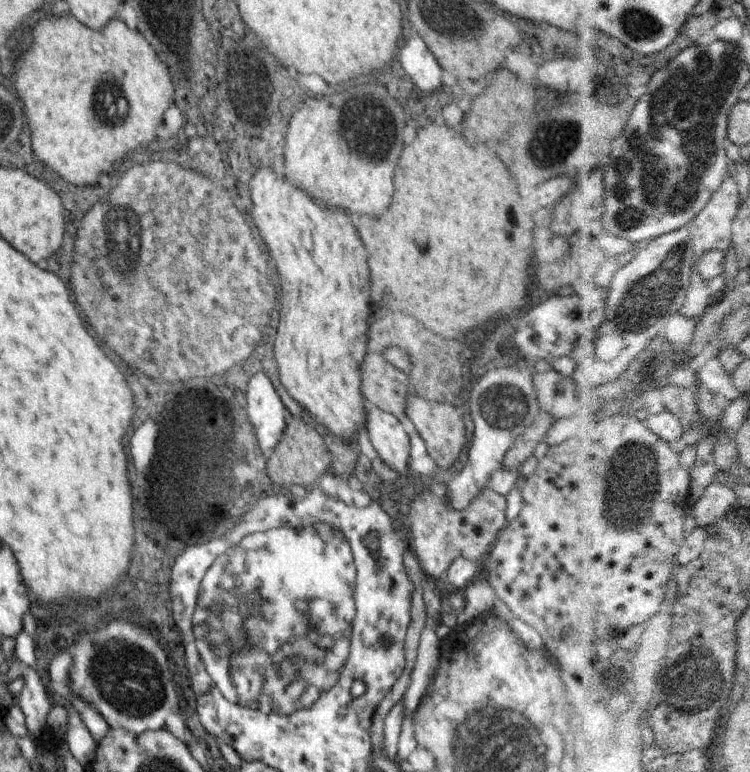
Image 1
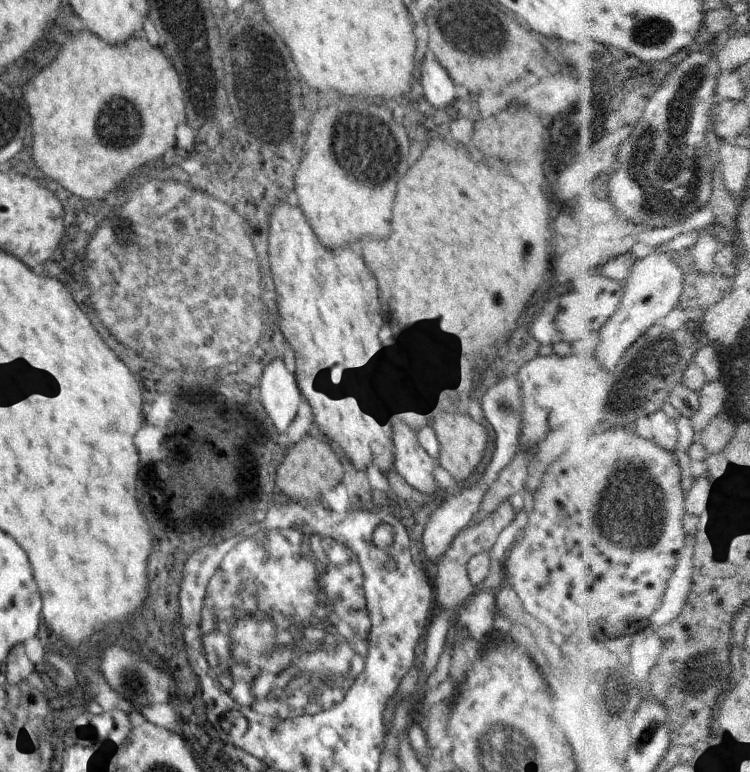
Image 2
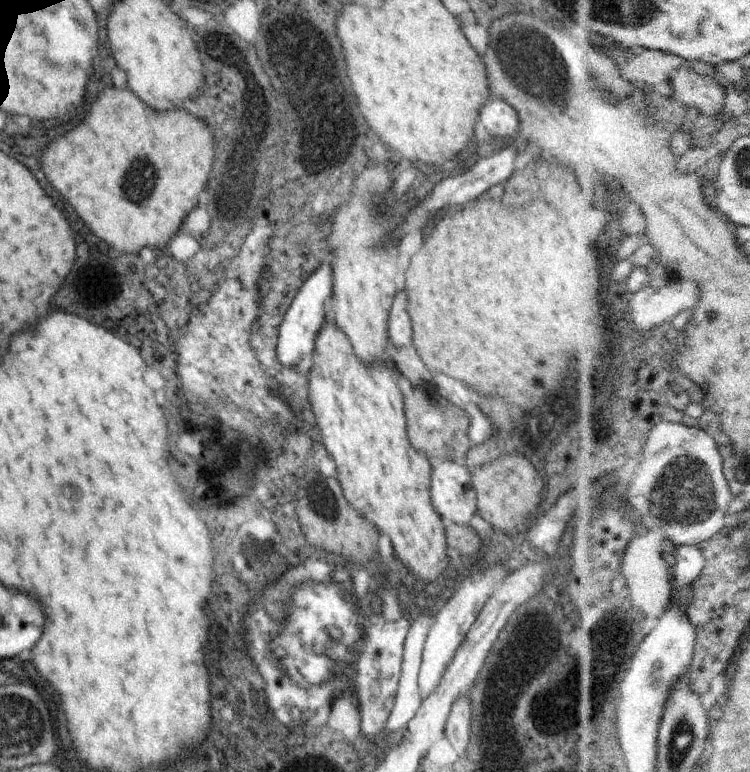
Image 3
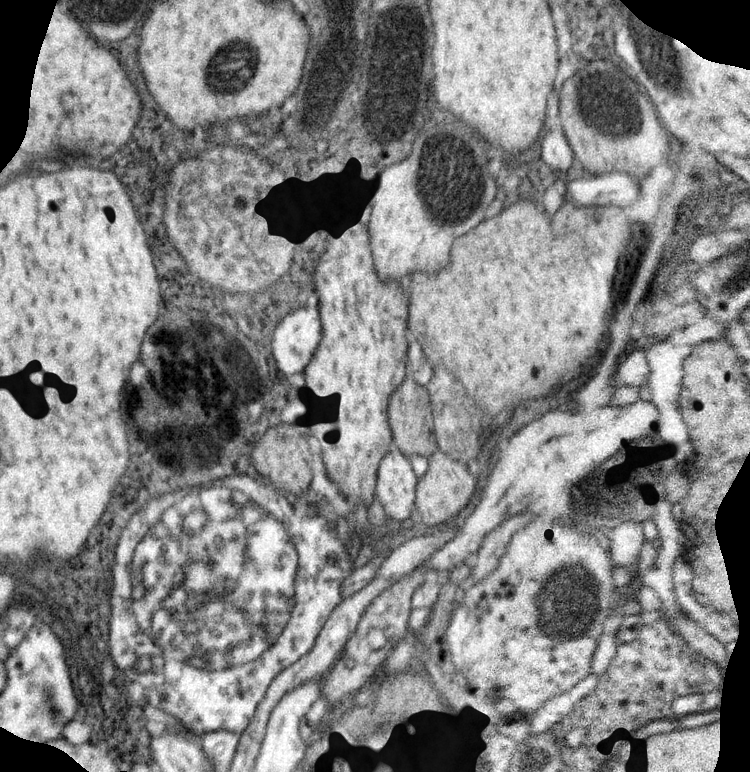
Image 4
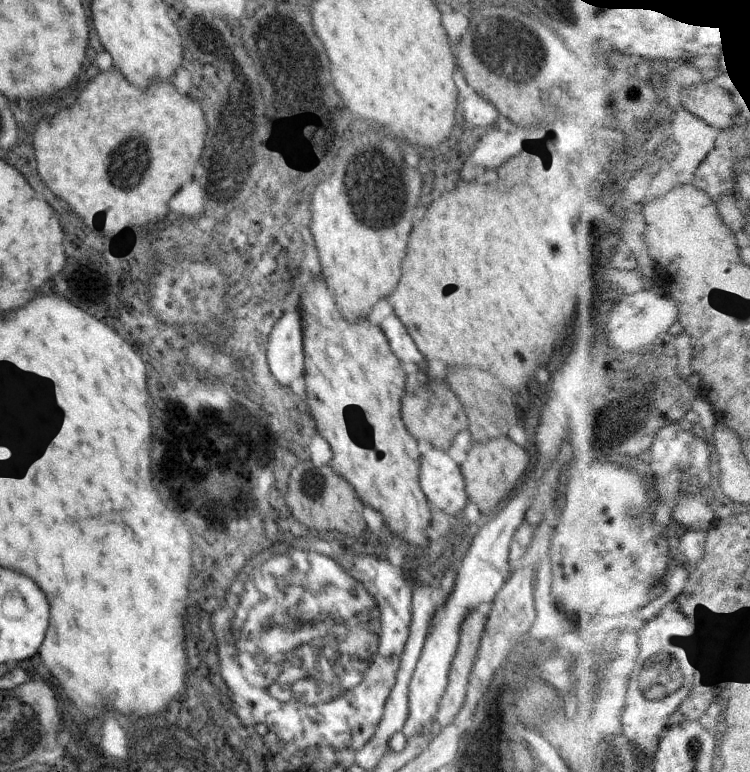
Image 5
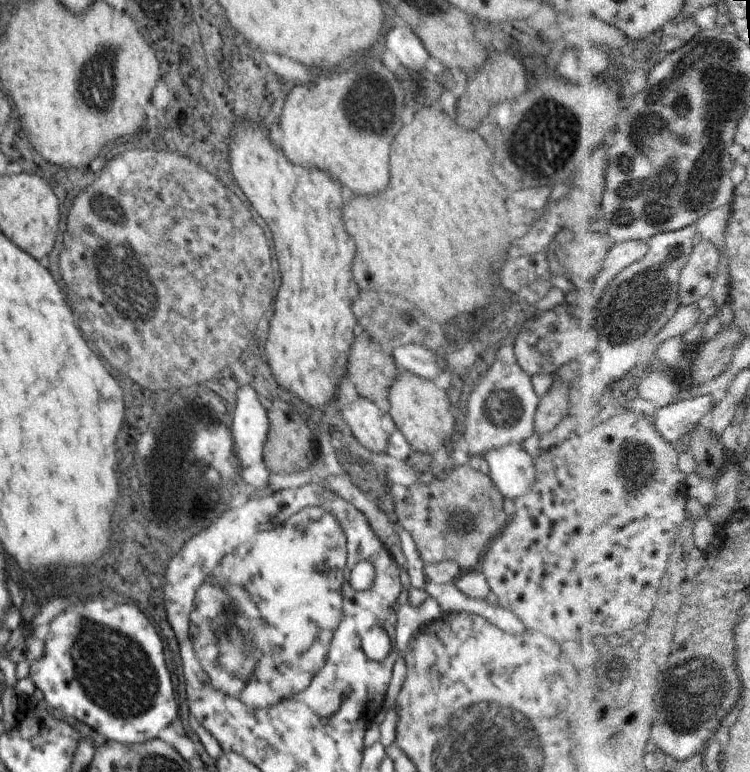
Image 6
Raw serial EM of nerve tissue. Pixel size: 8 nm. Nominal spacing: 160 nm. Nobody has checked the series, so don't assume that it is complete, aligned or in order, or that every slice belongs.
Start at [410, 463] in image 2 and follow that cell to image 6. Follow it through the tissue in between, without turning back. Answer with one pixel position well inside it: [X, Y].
[372, 426]

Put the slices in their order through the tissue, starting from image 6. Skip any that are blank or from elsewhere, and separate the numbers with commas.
6, 1, 2, 4, 5, 3

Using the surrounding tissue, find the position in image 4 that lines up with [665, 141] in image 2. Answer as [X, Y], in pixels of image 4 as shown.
[734, 263]

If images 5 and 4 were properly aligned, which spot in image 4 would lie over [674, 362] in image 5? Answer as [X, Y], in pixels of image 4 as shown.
[662, 472]

